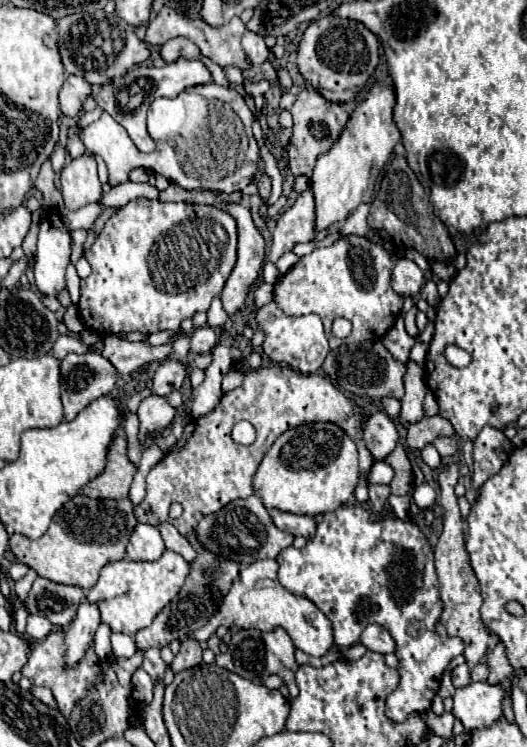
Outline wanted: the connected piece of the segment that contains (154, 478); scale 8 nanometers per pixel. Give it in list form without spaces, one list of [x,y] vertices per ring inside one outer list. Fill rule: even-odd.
[[[271,364],[247,372],[241,386],[225,392],[213,412],[195,418],[185,426],[181,440],[177,440],[163,460],[159,460],[149,472],[147,494],[143,502],[135,506],[137,520],[155,528],[167,522],[173,524],[181,536],[187,536],[195,530],[201,516],[213,514],[237,498],[251,496],[251,478],[271,444],[289,428],[313,422],[333,422],[341,426],[357,444],[359,474],[369,474],[375,458],[363,440],[363,408],[323,374],[301,374],[289,366]],[[239,420],[249,420],[257,430],[257,440],[251,446],[239,446],[231,440],[231,428]],[[173,502],[183,506],[183,516],[179,520],[167,516]],[[151,510],[155,516],[151,516]]]

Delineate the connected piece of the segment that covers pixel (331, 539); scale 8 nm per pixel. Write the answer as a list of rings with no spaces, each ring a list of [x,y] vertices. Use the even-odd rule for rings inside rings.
[[[343,506],[335,512],[327,512],[317,526],[315,540],[311,540],[301,550],[289,546],[279,556],[279,582],[289,592],[307,596],[317,608],[331,620],[335,644],[339,648],[349,648],[359,640],[365,624],[381,624],[387,628],[395,640],[395,654],[399,658],[399,684],[395,692],[387,696],[385,714],[393,722],[405,722],[411,714],[423,714],[431,708],[435,694],[439,692],[441,676],[451,658],[463,652],[463,642],[459,638],[441,638],[435,632],[439,620],[441,604],[437,590],[437,576],[433,566],[433,550],[417,528],[415,522],[403,522],[399,518],[369,520],[369,512],[363,506]]]

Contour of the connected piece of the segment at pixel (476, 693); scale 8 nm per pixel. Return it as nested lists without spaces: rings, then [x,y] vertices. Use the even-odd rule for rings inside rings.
[[[471,682],[467,688],[457,688],[453,696],[453,716],[463,722],[465,730],[493,724],[503,714],[503,692],[503,686],[491,686],[487,682]]]

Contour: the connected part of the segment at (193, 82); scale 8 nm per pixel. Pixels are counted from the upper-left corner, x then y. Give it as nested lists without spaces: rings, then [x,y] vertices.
[[[181,56],[175,62],[165,64],[163,68],[145,66],[145,64],[135,66],[133,70],[129,70],[121,78],[115,78],[109,84],[103,84],[99,94],[95,96],[95,100],[97,100],[97,106],[101,110],[111,114],[127,130],[127,134],[133,140],[133,144],[137,146],[137,150],[153,152],[155,142],[151,140],[151,136],[147,134],[147,128],[145,128],[145,114],[147,114],[147,108],[153,102],[153,98],[177,96],[185,88],[199,86],[199,84],[209,84],[209,82],[211,82],[211,72],[201,60],[189,60],[189,58]]]

